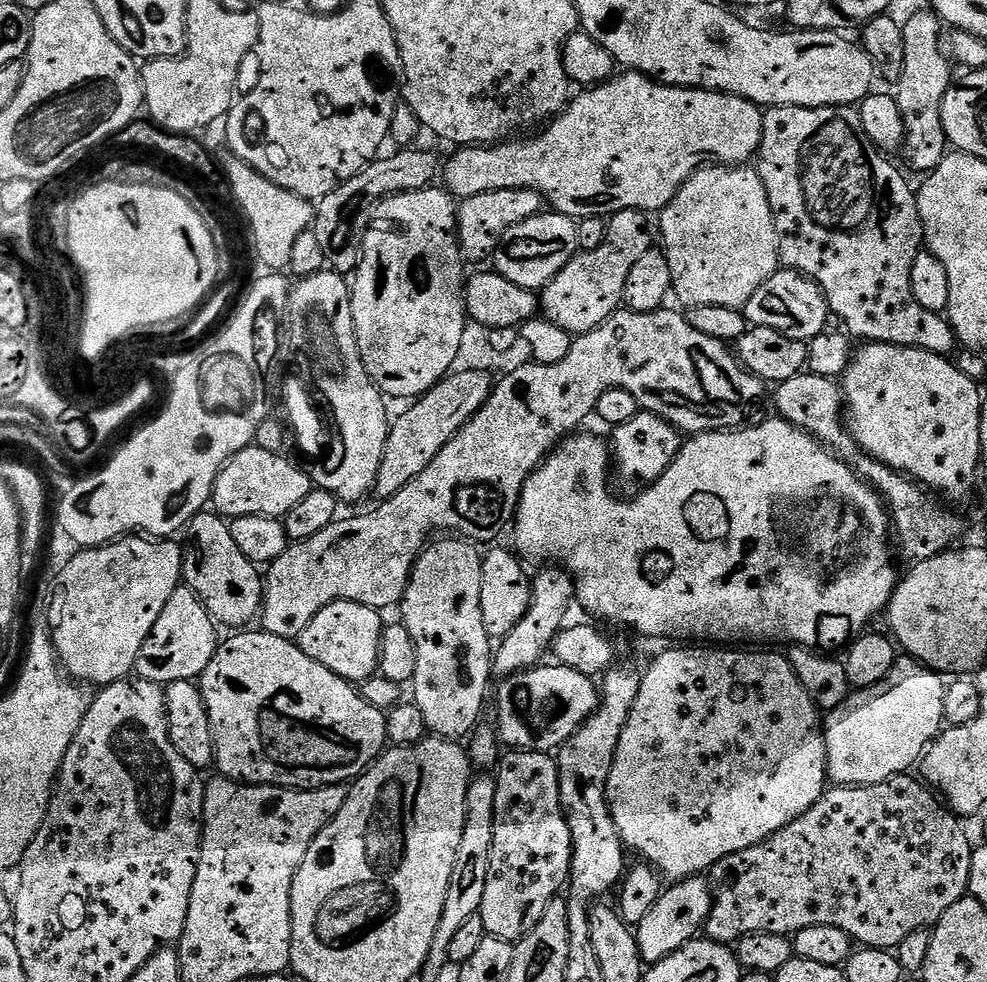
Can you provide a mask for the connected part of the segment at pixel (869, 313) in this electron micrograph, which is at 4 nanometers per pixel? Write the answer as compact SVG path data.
M841 106L839 108L770 108L764 112L764 129L762 130L762 142L760 143L760 151L758 159L755 161L754 167L760 173L762 178L762 186L766 186L766 198L770 202L770 210L772 211L772 225L776 231L776 241L778 242L778 250L780 251L780 263L785 269L801 272L802 275L808 276L813 282L819 286L824 292L824 297L828 299L828 306L833 317L836 316L845 324L849 337L855 338L860 342L871 342L873 344L893 344L894 346L902 346L903 348L921 348L927 352L933 352L939 356L951 357L957 351L956 335L954 330L948 324L947 319L941 313L926 310L926 306L918 306L918 298L914 298L914 290L910 290L910 270L914 270L914 258L918 258L918 254L925 247L924 243L924 227L920 221L920 211L918 210L918 202L916 201L916 192L914 188L908 185L908 180L891 164L889 157L876 147L874 141L866 134L866 130L860 121L859 111L852 106Z

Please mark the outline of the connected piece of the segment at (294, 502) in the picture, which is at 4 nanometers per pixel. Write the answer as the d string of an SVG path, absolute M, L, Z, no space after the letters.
M255 446L233 454L218 474L212 488L211 503L215 511L225 518L287 516L290 510L294 510L294 506L298 506L298 502L302 502L302 498L313 492L314 485L304 468L299 463L291 464L286 457L287 455Z

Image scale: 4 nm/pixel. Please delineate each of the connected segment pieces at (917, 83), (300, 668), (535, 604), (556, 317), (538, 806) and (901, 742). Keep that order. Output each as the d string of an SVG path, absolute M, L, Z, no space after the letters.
M923 10L903 21L906 42L904 73L895 85L894 99L904 123L902 153L916 172L927 174L940 165L950 151L948 135L942 126L942 102L954 83L953 65L942 47L942 21L935 12Z
M240 630L228 641L217 647L214 658L210 658L210 666L201 674L198 687L202 698L206 702L206 710L210 718L210 726L214 734L214 746L216 747L215 767L220 768L219 775L226 780L239 780L242 784L274 784L278 788L325 788L331 784L348 784L364 775L377 760L380 759L388 744L386 734L387 715L379 712L349 681L344 680L338 674L326 670L322 662L314 662L314 658L307 656L299 643L287 640L281 636L275 636L263 630Z
M544 566L532 580L532 601L526 610L526 614L510 630L508 635L499 641L494 652L492 670L497 677L507 678L516 676L519 672L529 672L537 667L545 655L549 655L550 649L560 629L565 627L564 615L568 607L574 604L576 586L572 579L572 573L567 570L557 570L552 566Z
M622 210L608 220L608 233L598 250L577 252L556 279L542 290L540 307L543 319L562 326L562 330L583 334L594 330L621 307L630 270L654 246L654 232L648 229L649 217L638 210Z
M510 750L501 757L498 768L494 846L491 847L490 872L478 914L487 935L514 944L538 924L546 906L557 899L567 885L571 877L572 835L561 806L560 770L555 757L545 752Z
M900 658L882 682L849 694L844 704L831 709L823 721L828 780L836 786L881 784L895 776L905 775L911 764L919 765L928 746L945 727L945 689L946 680L940 672L925 667L916 659Z

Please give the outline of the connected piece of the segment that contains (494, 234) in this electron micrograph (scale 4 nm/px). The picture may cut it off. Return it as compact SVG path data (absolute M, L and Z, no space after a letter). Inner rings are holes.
M529 188L498 190L463 197L458 204L458 239L461 253L472 260L480 260L488 255L491 257L504 241L504 235L514 230L518 222L526 222L526 218L540 215L540 203L542 204L540 193Z

